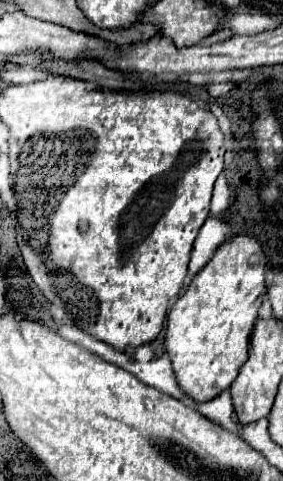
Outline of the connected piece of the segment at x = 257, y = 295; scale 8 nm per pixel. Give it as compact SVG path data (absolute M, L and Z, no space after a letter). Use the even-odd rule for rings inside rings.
M233 235L221 243L209 263L193 275L185 295L167 315L165 347L177 383L195 401L209 401L227 389L247 359L249 339L265 295L265 253L255 237Z

